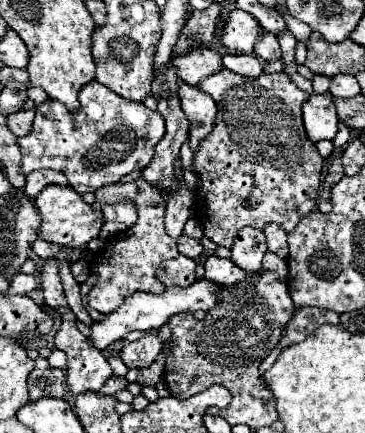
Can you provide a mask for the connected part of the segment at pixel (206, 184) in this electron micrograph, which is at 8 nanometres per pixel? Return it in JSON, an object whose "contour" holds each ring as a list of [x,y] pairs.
{"contour":[[[229,69],[203,79],[199,89],[211,95],[219,107],[213,131],[207,135],[207,139],[203,139],[199,151],[193,155],[193,169],[201,177],[195,191],[193,211],[203,223],[205,237],[221,247],[231,247],[239,229],[247,225],[265,229],[269,223],[277,223],[291,233],[297,223],[315,209],[321,187],[323,157],[319,155],[317,147],[311,145],[311,139],[307,139],[301,119],[301,103],[309,99],[309,95],[299,91],[283,73],[263,73],[255,79],[247,79]]]}

